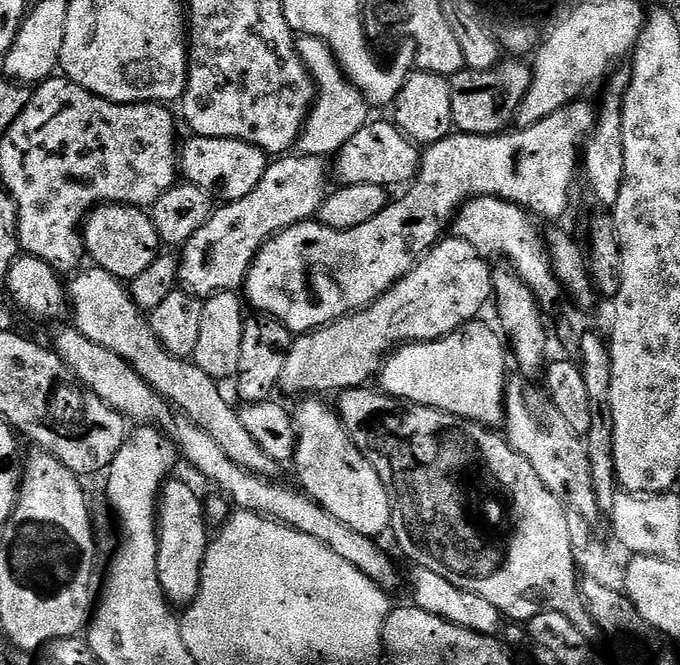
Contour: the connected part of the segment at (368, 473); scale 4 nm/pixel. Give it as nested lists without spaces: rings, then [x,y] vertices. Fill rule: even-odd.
[[[304,398],[294,408],[294,419],[296,422],[296,476],[299,487],[307,492],[312,499],[326,510],[338,522],[346,522],[350,530],[354,530],[363,536],[380,538],[380,535],[387,533],[392,526],[392,503],[388,497],[386,486],[382,478],[378,478],[378,470],[358,450],[358,446],[352,441],[352,435],[344,429],[344,423],[340,421],[337,409],[328,404],[323,404],[320,398]]]

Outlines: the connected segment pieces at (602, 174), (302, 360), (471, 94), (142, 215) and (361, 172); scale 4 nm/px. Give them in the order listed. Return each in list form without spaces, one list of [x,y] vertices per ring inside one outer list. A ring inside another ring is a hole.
[[[617,71],[606,80],[608,89],[598,103],[596,127],[592,130],[590,143],[587,145],[583,165],[588,166],[588,178],[592,182],[592,196],[601,204],[601,209],[611,210],[616,207],[618,194],[622,190],[622,178],[626,170],[626,154],[624,153],[624,106],[626,93],[630,83],[627,71]],[[617,75],[617,76],[616,76]],[[592,144],[592,145],[591,145]]]
[[[441,239],[412,271],[373,304],[324,328],[297,335],[290,346],[290,354],[286,354],[279,391],[300,398],[305,394],[336,394],[346,388],[363,388],[371,381],[368,380],[371,376],[373,379],[379,373],[382,361],[401,342],[441,340],[463,324],[473,323],[492,299],[489,261],[480,256],[470,242]]]
[[[500,62],[488,70],[459,72],[458,75],[451,77],[450,81],[453,129],[466,136],[495,136],[513,127],[524,95],[532,85],[532,68],[524,64]]]
[[[105,204],[99,208],[92,209],[88,213],[83,225],[84,250],[87,259],[94,262],[95,267],[106,270],[110,275],[115,276],[121,282],[130,282],[142,274],[150,262],[154,262],[157,256],[161,255],[162,245],[160,235],[154,226],[151,215],[145,209],[127,204]]]
[[[391,119],[375,120],[365,124],[362,130],[358,130],[358,134],[354,134],[354,138],[350,138],[350,142],[346,142],[346,146],[335,153],[335,179],[337,176],[341,185],[365,184],[389,190],[395,190],[399,184],[411,185],[420,175],[421,149]]]

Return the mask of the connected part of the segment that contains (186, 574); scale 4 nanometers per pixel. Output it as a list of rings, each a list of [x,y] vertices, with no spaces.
[[[172,478],[160,489],[158,505],[158,580],[164,588],[164,595],[173,606],[188,606],[196,599],[204,559],[208,553],[210,535],[206,519],[204,500],[184,480]]]

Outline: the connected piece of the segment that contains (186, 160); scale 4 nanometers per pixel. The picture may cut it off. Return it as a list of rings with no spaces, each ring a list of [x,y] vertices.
[[[193,135],[191,139],[185,144],[183,141],[178,152],[178,168],[187,183],[198,186],[217,201],[227,202],[246,198],[246,194],[250,194],[250,190],[262,182],[262,174],[266,174],[270,156],[258,146],[226,138]]]

